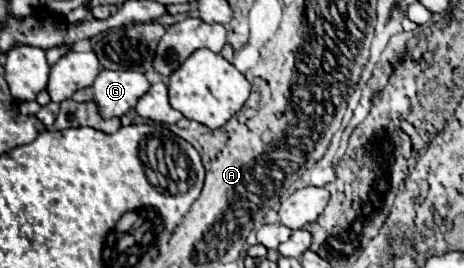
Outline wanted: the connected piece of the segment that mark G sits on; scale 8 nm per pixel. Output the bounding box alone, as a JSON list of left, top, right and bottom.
[93,71,149,119]

